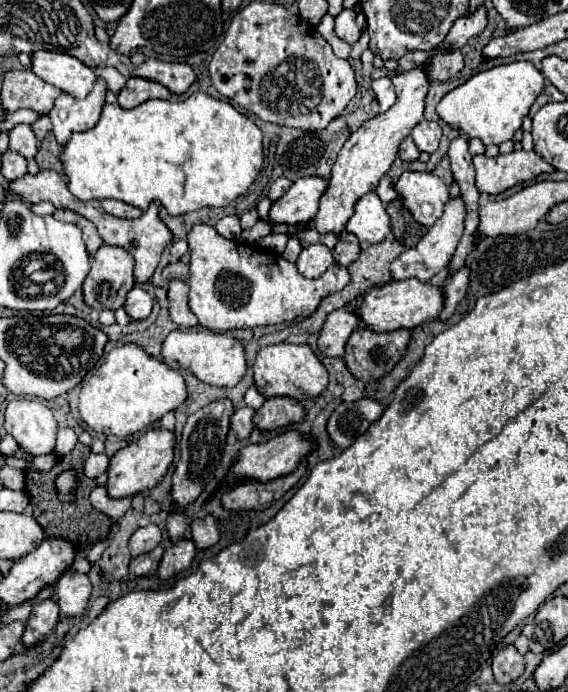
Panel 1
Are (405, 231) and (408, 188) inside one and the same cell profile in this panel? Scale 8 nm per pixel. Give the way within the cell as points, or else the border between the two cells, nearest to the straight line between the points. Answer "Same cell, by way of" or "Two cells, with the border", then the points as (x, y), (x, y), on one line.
Two cells, with the border (400, 197), (403, 199), (404, 207), (412, 213), (414, 219), (428, 228)

